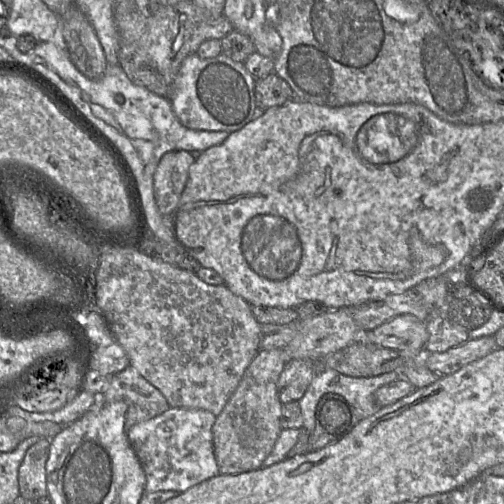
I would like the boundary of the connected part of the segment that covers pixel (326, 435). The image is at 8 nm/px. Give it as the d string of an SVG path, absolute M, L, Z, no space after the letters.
M324 395L317 405L315 429L309 438L310 450L320 450L337 442L360 422L362 416L342 396Z

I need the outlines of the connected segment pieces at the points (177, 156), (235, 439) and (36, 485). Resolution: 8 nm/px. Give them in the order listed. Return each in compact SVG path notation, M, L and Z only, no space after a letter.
M171 151L163 155L154 173L154 197L163 216L170 216L177 207L188 179L189 168L195 160L188 151Z
M283 349L259 350L212 427L213 448L220 474L239 474L257 470L271 453L282 430L283 404L279 399L278 379L284 368Z
M39 438L26 451L18 470L20 495L35 500L48 495L45 465L50 450L50 439Z

